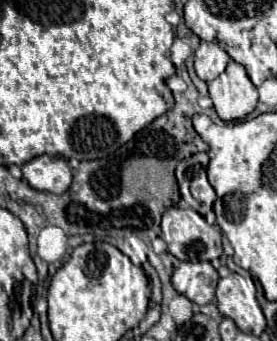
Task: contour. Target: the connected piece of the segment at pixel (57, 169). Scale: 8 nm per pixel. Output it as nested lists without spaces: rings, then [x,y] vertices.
[[[43,154],[23,164],[23,178],[35,190],[63,194],[73,182],[73,170],[63,156]]]

